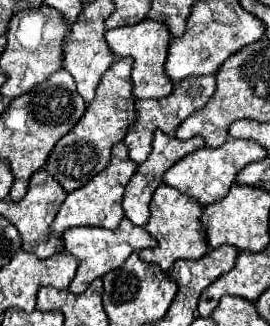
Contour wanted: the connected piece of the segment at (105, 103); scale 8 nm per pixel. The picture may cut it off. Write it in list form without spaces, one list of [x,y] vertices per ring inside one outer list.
[[[117,59],[101,77],[103,83],[99,83],[97,87],[97,95],[95,99],[87,105],[81,121],[77,121],[77,125],[57,141],[57,145],[53,147],[53,151],[49,153],[43,169],[53,175],[59,185],[69,193],[75,191],[83,185],[87,185],[97,173],[101,173],[107,163],[109,163],[109,155],[111,155],[111,147],[119,141],[123,141],[129,123],[133,121],[133,111],[121,111],[119,103],[125,99],[129,101],[131,97],[131,59]]]

